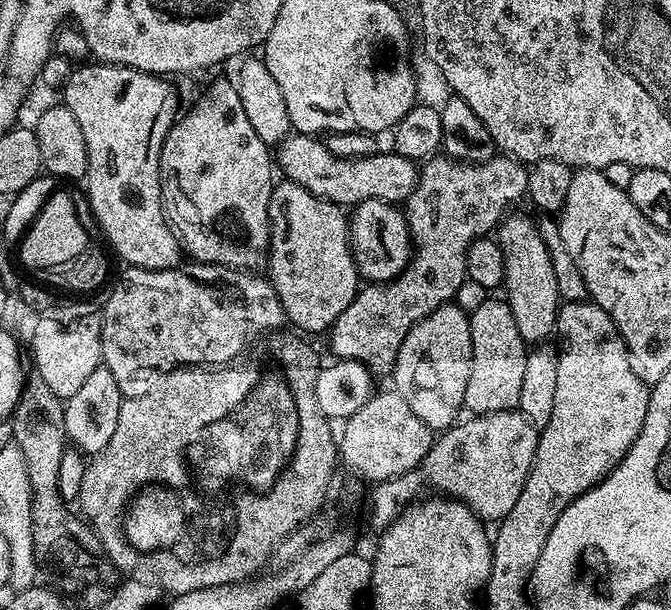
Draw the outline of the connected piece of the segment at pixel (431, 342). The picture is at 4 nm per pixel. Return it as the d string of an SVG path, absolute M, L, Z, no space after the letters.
M456 302L438 306L426 318L422 318L406 334L402 342L402 350L398 350L396 364L392 367L390 380L393 380L394 391L406 398L406 406L426 422L433 433L439 434L457 423L464 408L466 398L466 382L470 382L470 362L472 361L472 339L470 338L470 316Z

